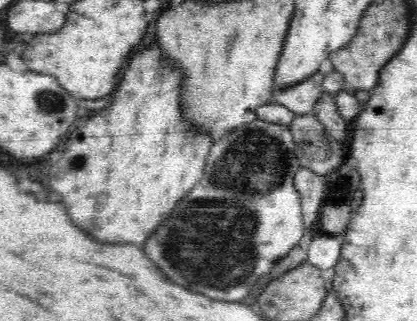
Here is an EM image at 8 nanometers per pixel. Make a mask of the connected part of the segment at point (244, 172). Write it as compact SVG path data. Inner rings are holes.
M257 118L254 122L246 123L245 125L242 124L242 126L234 128L234 130L230 130L226 136L222 136L218 142L210 147L205 169L202 178L198 180L198 184L196 184L186 196L180 198L176 204L176 208L145 238L143 248L146 250L146 256L148 256L172 282L176 282L176 284L180 284L180 286L184 286L184 288L188 288L188 290L192 290L192 292L198 292L198 294L214 300L226 300L226 302L242 300L244 296L248 296L248 294L252 292L252 286L254 286L258 280L263 280L263 278L276 267L276 264L288 254L290 248L294 248L294 246L300 242L303 232L306 229L303 226L300 193L298 193L294 186L294 176L301 168L298 156L299 148L294 142L294 137L292 137L288 126L269 123Z

